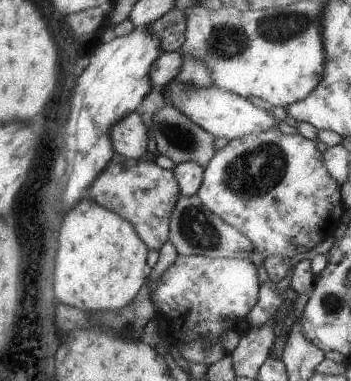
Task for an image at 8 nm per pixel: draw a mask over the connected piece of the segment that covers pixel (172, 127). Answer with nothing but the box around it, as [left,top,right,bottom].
[142,105,217,168]

